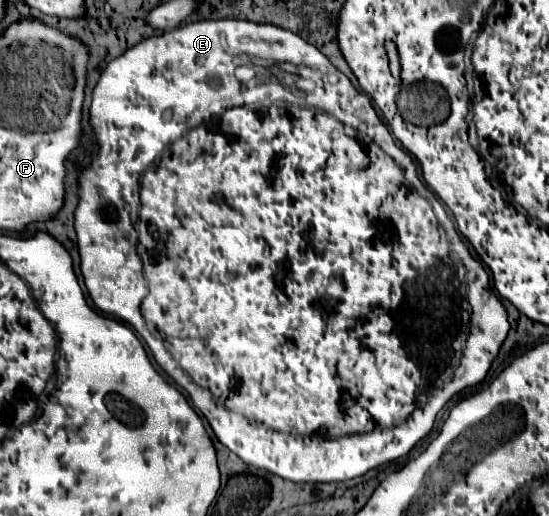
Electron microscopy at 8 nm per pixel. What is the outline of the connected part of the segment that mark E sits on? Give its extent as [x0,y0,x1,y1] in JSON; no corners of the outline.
[75,19,509,483]

